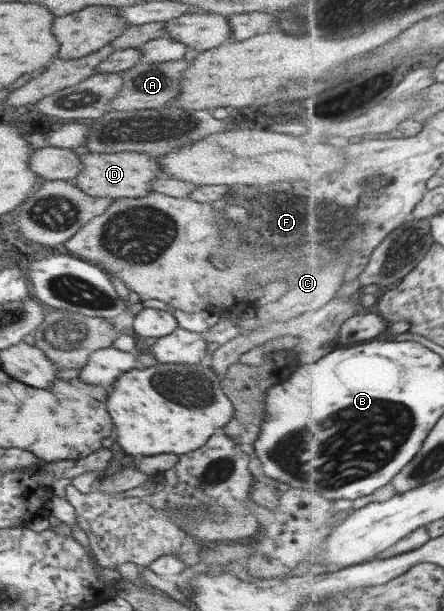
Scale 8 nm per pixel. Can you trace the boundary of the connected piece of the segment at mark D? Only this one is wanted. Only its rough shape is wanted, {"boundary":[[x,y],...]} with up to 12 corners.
{"boundary":[[79,156],[72,184],[89,197],[136,198],[160,176],[157,156]]}

